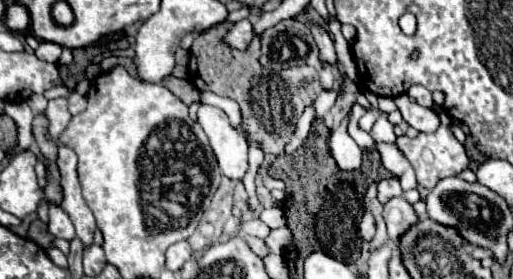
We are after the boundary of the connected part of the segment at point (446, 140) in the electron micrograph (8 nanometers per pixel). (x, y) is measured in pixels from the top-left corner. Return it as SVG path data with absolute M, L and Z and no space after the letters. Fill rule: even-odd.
M444 119L442 125L438 127L438 131L434 131L434 133L418 133L414 139L402 135L402 137L396 139L396 145L400 147L400 151L402 151L402 153L408 157L408 161L412 163L420 187L432 189L440 179L458 175L462 169L468 167L466 149L464 149L464 145L448 131L448 125L450 125L450 119L448 119L448 121Z

